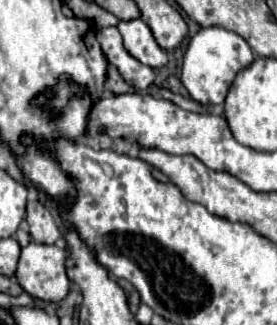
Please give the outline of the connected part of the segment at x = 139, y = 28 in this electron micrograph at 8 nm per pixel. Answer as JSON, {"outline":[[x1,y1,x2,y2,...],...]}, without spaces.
{"outline":[[133,19,133,21,127,21,127,23,121,21,117,25,117,29,123,35,125,49,135,59,139,59,141,63,145,63,145,65,149,65,153,69,159,69,159,67,167,65,169,53,159,47,159,43,153,39,151,29,141,19]]}

